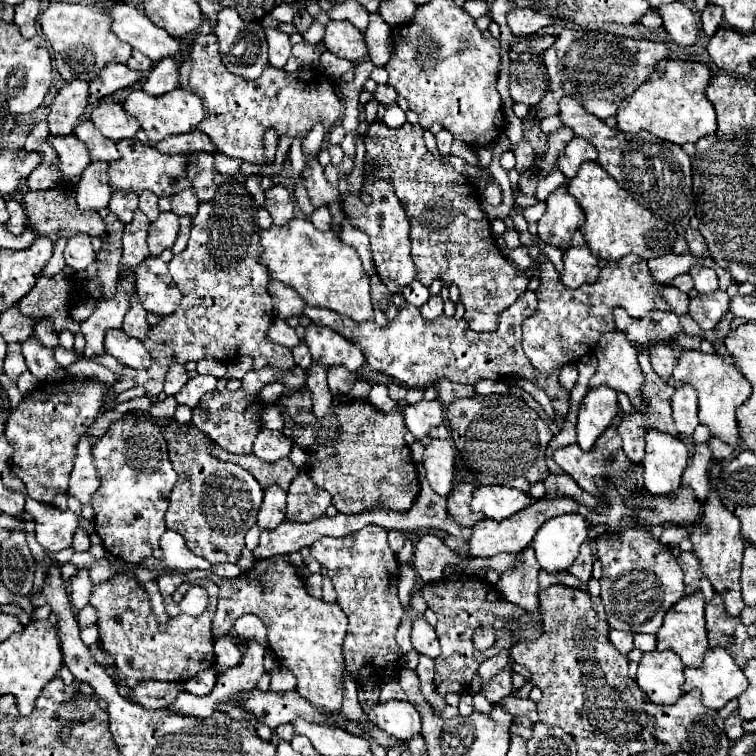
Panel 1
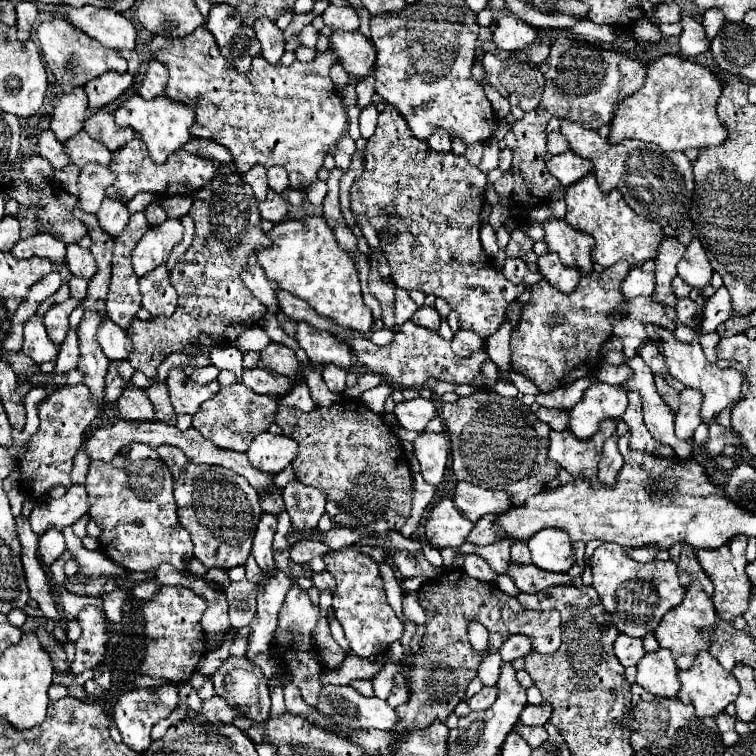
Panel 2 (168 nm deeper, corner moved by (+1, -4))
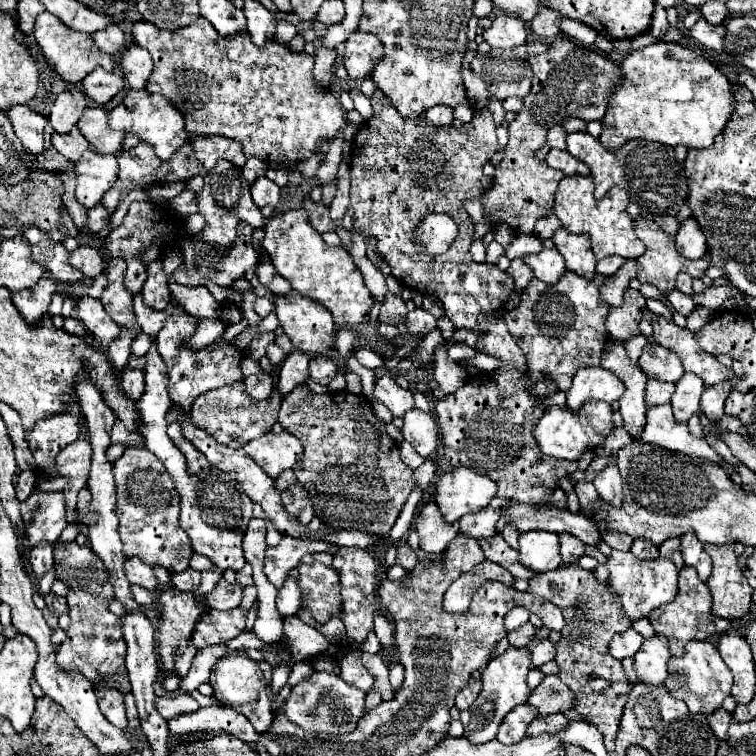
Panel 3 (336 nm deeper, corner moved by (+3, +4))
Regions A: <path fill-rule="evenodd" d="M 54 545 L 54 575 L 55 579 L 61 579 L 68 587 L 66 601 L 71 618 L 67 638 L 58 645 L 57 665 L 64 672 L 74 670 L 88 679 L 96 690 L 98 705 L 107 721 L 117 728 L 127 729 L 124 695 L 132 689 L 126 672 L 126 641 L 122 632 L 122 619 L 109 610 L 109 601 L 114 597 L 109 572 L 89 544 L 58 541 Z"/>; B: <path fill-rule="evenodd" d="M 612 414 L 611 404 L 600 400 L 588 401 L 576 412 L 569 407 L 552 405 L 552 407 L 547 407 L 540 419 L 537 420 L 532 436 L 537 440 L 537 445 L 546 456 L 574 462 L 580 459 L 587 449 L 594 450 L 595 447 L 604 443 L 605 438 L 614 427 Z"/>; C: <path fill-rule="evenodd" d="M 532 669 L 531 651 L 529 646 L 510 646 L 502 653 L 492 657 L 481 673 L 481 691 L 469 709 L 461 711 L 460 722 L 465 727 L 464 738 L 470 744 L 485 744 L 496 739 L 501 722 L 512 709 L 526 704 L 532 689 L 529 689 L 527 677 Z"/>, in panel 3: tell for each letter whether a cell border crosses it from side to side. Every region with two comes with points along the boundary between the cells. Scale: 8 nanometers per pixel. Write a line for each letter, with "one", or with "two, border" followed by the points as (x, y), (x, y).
A: two, border (95, 689), (103, 686), (115, 688), (123, 696)
B: one
C: one

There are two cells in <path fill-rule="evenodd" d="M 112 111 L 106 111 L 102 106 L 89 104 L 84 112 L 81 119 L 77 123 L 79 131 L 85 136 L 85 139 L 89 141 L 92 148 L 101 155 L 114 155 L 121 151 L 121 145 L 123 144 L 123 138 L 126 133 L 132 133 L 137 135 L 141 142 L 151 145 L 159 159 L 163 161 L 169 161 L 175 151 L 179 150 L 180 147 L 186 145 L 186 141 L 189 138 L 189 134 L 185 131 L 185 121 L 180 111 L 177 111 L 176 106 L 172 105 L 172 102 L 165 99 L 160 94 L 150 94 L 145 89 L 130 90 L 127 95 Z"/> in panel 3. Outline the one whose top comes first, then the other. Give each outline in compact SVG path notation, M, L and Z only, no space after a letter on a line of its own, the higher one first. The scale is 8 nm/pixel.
M145 89L130 90L112 111L108 111L108 125L111 129L137 135L141 142L151 145L159 159L169 161L175 151L186 145L189 134L185 131L185 121L172 102L160 94L150 94Z
M89 104L76 126L97 153L114 155L121 151L126 133L109 127L108 112L102 106Z

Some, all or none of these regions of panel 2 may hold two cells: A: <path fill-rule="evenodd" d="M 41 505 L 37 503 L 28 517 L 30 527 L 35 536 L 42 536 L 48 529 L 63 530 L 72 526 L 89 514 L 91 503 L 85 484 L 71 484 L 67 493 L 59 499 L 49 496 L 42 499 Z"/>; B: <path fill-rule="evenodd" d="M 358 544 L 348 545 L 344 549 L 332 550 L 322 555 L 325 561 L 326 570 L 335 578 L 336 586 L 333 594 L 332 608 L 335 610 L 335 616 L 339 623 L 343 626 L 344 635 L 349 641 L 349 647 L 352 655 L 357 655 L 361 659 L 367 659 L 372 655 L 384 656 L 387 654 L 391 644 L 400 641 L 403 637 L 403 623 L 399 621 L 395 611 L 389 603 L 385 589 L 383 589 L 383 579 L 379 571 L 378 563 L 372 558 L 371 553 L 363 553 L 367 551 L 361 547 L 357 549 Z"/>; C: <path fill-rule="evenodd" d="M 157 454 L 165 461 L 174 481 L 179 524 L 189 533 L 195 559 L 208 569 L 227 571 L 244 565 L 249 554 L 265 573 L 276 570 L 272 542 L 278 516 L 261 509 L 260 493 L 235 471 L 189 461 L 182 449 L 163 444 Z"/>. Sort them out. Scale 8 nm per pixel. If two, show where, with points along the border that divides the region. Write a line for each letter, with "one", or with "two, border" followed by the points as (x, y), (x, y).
A: one
B: one
C: two, border (264, 512), (255, 526), (251, 542), (251, 553)

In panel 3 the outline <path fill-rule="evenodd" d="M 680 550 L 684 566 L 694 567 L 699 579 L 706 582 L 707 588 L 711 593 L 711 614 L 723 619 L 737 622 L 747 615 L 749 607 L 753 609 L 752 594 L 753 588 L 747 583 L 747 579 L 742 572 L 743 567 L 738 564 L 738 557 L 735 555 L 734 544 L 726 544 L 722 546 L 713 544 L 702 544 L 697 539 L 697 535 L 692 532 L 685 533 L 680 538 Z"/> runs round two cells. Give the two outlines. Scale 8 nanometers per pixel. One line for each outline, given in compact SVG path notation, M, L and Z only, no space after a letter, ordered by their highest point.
M692 532L685 533L685 536L680 538L680 550L684 566L694 567L699 579L702 582L707 582L708 577L712 572L712 559L704 550L704 544L697 539L697 535Z
M704 544L705 552L711 556L712 572L706 585L711 593L711 614L737 622L753 609L753 588L747 583L738 564L734 544L722 546Z

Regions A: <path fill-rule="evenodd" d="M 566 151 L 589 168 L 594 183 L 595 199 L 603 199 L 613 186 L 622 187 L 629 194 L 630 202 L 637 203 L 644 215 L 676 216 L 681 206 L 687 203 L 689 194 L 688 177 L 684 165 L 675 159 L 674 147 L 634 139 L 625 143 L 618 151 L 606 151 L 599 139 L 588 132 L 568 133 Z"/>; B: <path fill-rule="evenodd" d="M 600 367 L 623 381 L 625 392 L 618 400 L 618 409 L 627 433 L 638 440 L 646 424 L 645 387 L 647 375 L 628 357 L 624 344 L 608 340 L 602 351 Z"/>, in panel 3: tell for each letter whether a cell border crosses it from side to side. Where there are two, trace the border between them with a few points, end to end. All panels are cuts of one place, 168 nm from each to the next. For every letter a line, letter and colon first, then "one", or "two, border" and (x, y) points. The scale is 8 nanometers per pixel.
A: one
B: one

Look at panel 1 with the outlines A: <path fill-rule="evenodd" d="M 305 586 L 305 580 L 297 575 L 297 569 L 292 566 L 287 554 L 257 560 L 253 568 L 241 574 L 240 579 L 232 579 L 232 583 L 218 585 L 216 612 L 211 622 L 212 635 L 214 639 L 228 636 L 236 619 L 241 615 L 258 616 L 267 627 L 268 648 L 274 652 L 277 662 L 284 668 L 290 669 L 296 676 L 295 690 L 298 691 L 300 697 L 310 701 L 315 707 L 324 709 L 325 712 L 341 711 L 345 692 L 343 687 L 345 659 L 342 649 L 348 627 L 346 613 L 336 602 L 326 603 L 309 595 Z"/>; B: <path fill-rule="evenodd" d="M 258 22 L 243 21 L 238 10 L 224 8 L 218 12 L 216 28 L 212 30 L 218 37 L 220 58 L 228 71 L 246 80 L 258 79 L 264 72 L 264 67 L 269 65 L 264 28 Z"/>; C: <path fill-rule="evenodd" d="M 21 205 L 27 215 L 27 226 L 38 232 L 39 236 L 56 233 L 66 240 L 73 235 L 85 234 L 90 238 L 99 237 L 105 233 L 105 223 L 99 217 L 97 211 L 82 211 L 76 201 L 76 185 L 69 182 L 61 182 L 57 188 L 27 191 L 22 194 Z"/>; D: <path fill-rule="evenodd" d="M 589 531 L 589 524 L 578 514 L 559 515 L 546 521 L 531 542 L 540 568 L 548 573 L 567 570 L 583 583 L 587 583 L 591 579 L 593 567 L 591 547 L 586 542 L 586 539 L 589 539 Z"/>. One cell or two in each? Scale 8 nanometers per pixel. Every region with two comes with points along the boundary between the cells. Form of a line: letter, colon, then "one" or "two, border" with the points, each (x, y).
A: one
B: one
C: one
D: two, border (585, 542), (579, 547), (577, 555), (567, 570)

